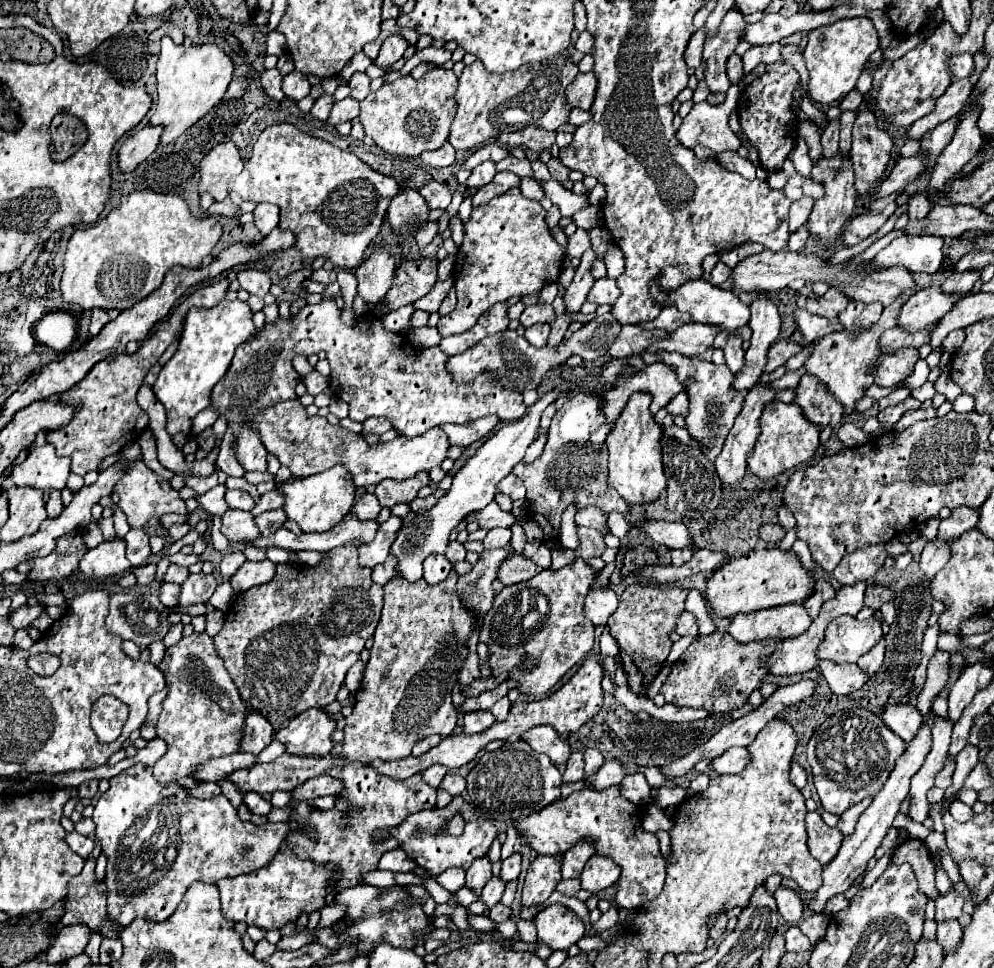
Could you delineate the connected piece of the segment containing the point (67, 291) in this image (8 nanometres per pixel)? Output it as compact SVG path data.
M133 191L123 195L119 207L97 225L77 229L71 235L63 263L61 297L83 309L129 309L153 293L171 267L201 267L219 237L217 219L193 217L181 197Z

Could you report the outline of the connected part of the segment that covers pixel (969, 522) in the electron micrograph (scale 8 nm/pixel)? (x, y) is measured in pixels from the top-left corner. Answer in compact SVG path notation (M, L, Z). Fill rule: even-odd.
M965 507L953 509L951 515L941 521L941 525L939 525L941 539L937 539L937 541L943 541L943 539L953 541L959 535L963 535L965 531L973 529L975 525L977 525L977 509L965 509Z

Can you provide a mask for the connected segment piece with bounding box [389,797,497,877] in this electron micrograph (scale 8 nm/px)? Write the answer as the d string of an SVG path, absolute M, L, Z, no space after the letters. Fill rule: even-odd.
M453 797L453 801L443 807L443 809L427 809L427 811L419 811L411 817L407 817L401 825L393 827L389 831L391 837L395 837L403 851L417 861L419 867L423 867L425 871L429 871L433 877L437 877L439 873L443 873L449 867L461 867L461 869L469 869L471 863L483 855L487 855L491 843L497 837L497 829L493 825L491 819L481 817L463 797ZM459 813L465 819L465 831L459 837L453 837L449 833L445 833L445 823Z

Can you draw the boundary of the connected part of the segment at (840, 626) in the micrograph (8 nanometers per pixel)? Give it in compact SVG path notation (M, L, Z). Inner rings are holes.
M843 615L827 625L825 641L817 649L817 659L829 659L835 663L857 663L879 639L883 637L877 619L859 621L857 617Z

